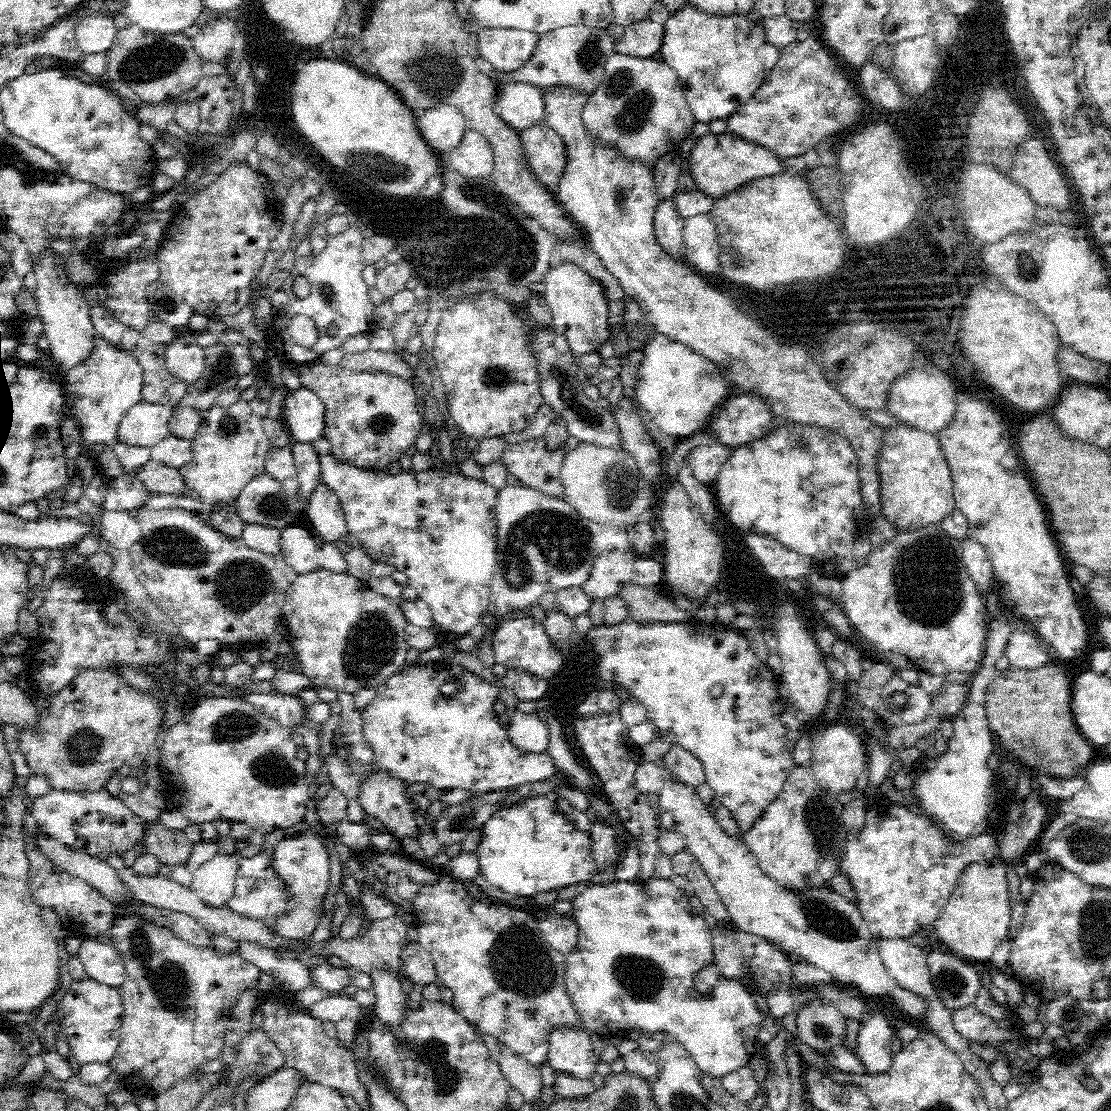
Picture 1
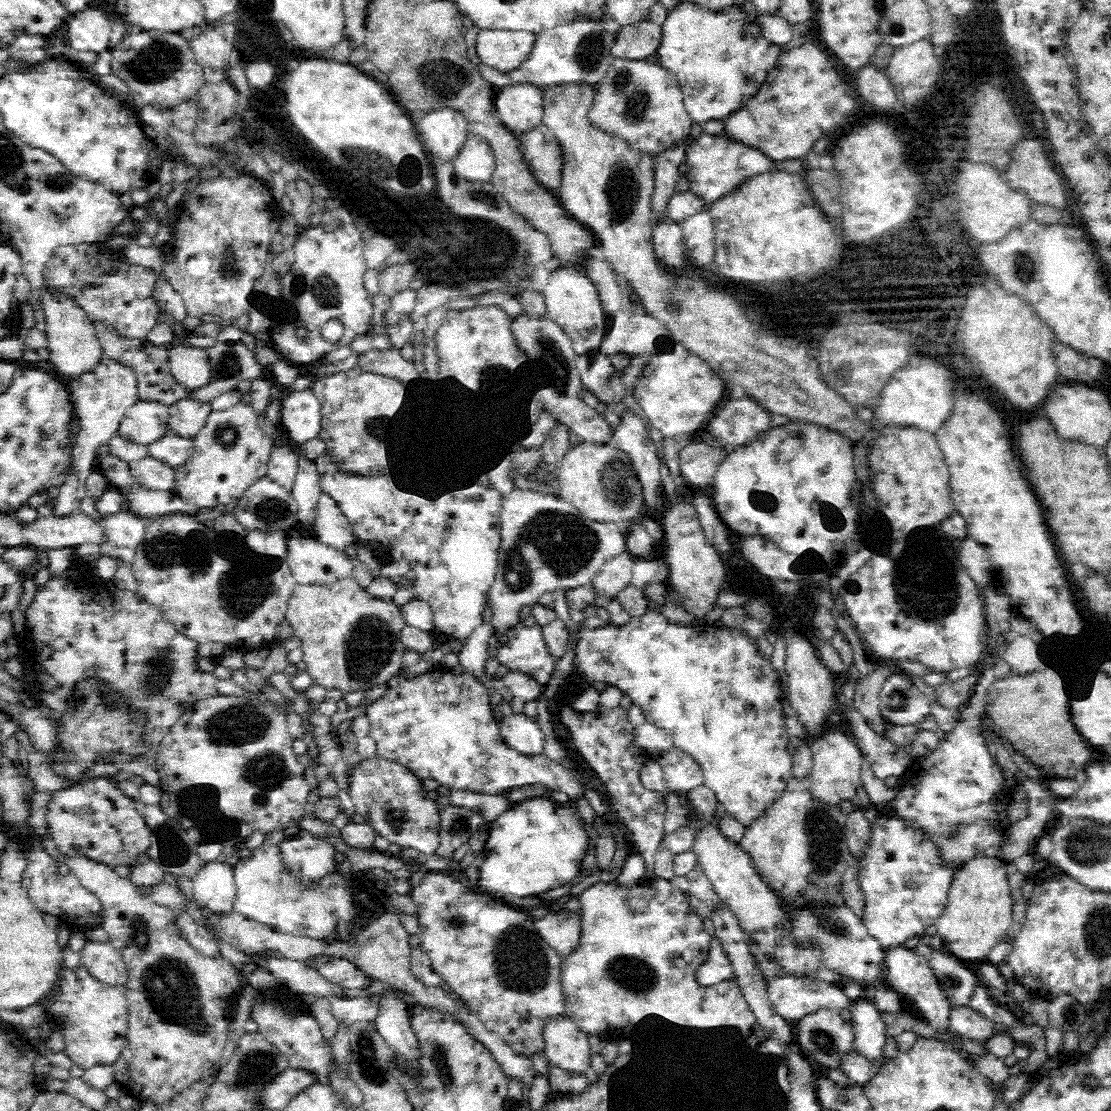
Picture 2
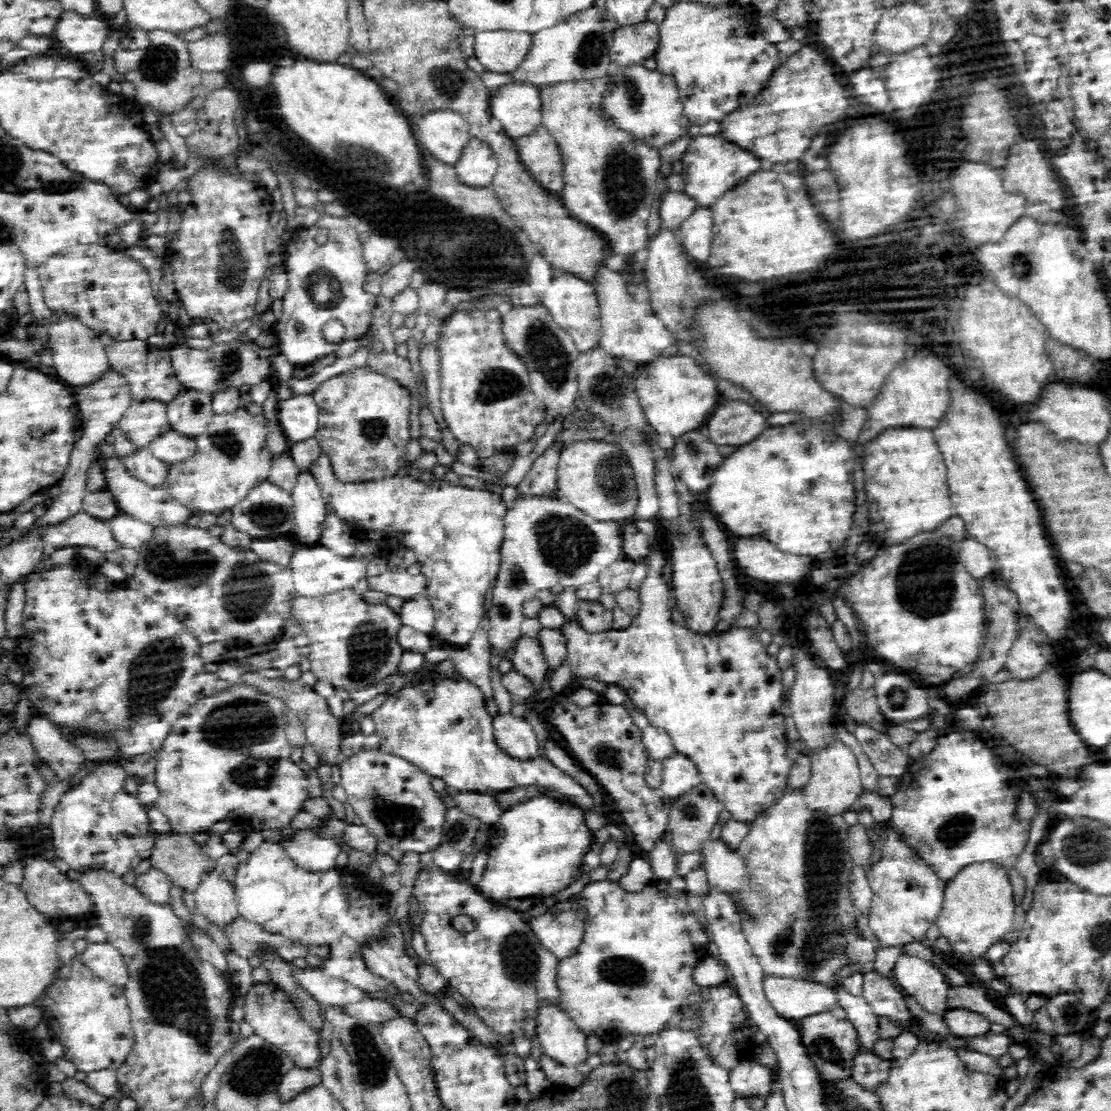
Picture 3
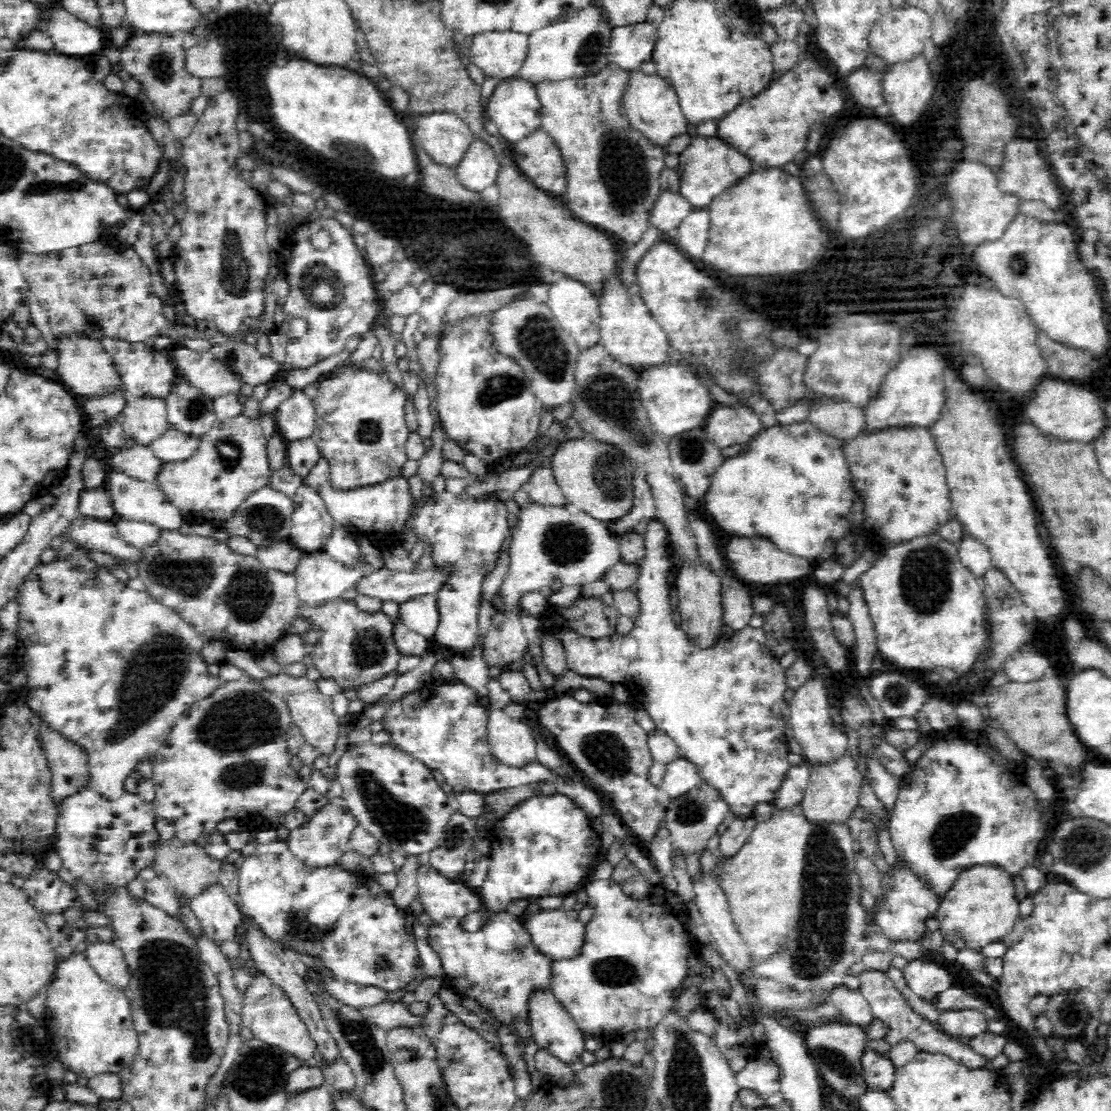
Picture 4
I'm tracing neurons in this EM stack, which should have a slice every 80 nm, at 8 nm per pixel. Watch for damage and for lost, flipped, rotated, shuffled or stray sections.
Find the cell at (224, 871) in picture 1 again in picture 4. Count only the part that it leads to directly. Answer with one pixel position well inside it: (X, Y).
(218, 914)

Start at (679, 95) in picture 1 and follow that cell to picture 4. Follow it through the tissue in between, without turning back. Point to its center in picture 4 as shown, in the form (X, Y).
(649, 104)

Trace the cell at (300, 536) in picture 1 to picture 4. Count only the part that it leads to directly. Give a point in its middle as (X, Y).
(319, 578)

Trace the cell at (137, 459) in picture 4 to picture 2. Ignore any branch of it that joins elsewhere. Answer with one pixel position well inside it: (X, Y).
(154, 476)

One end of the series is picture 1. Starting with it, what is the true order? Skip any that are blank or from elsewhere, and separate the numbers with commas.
1, 2, 3, 4

